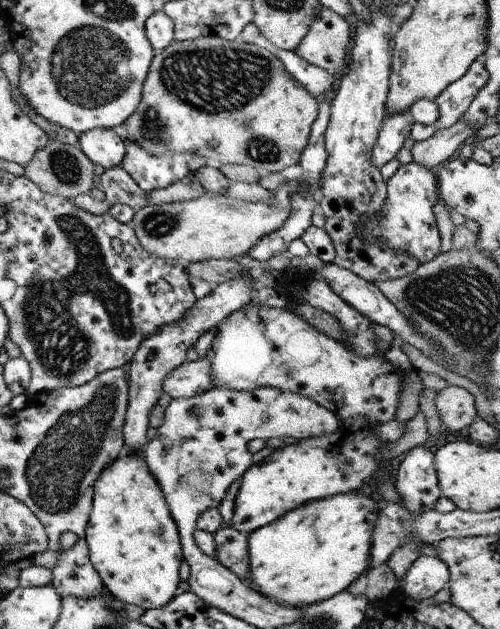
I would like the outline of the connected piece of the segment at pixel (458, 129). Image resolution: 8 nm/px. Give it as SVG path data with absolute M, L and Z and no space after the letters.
M463 118L457 120L451 128L439 129L435 134L424 141L416 141L411 148L412 160L425 166L425 168L435 168L439 164L444 164L457 152L457 148L472 136L475 130L467 126Z

